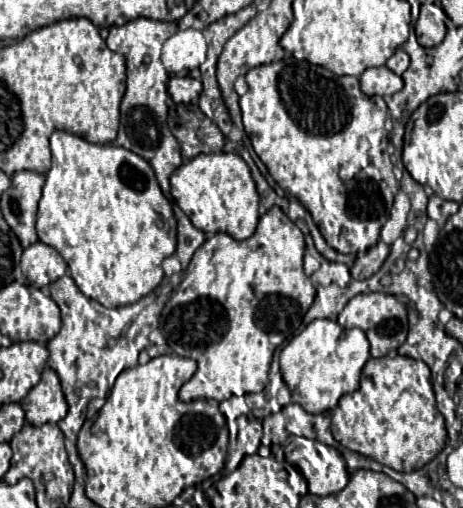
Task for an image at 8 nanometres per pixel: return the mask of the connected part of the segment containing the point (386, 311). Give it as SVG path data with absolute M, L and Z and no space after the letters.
M368 293L368 295L356 295L354 299L348 301L348 305L342 309L338 315L338 323L342 329L362 329L370 341L370 355L372 357L384 357L392 349L398 349L408 335L408 317L406 317L406 307L396 301L394 295L388 293Z

